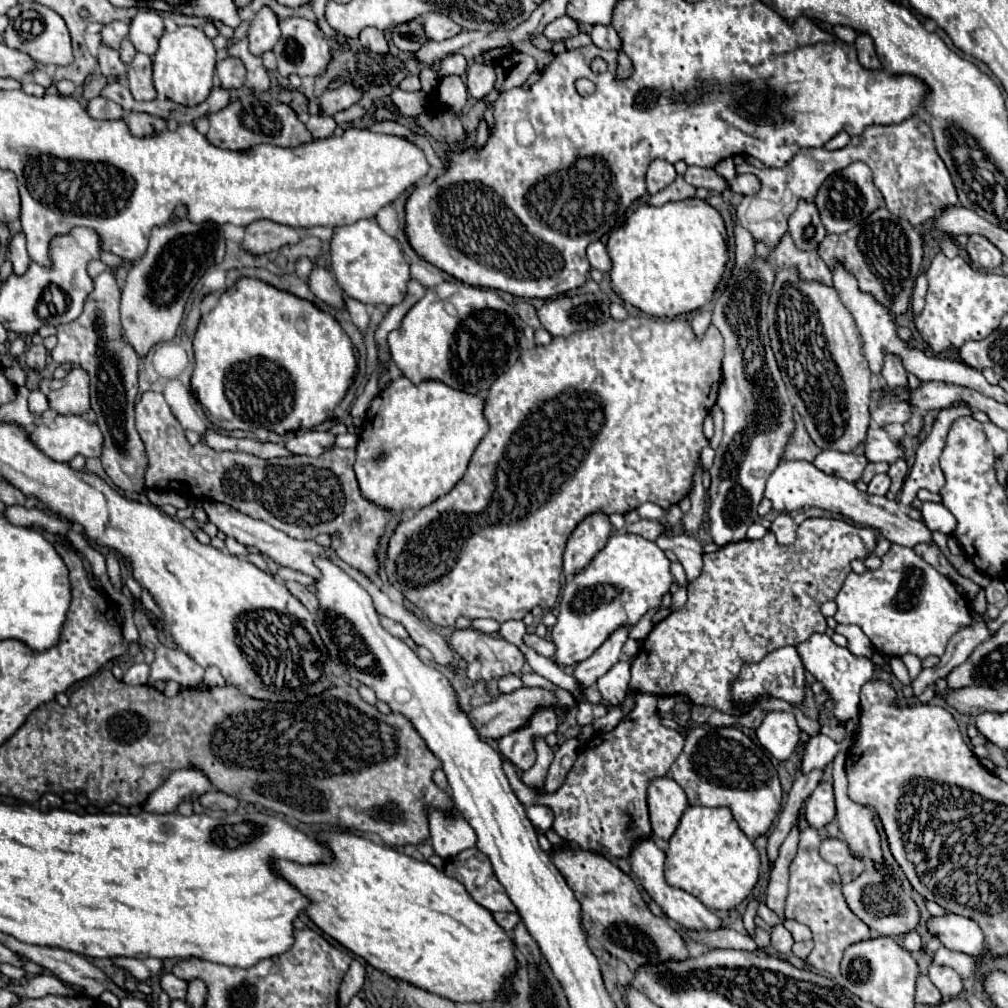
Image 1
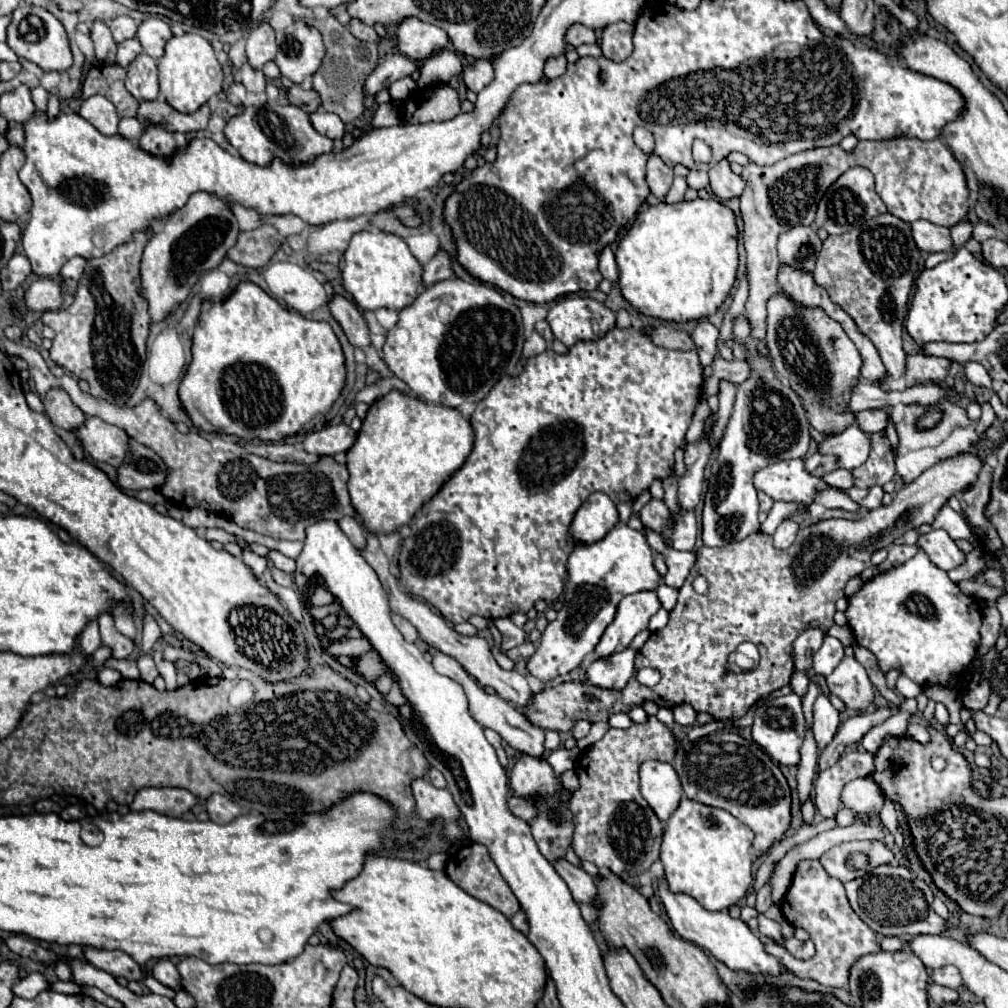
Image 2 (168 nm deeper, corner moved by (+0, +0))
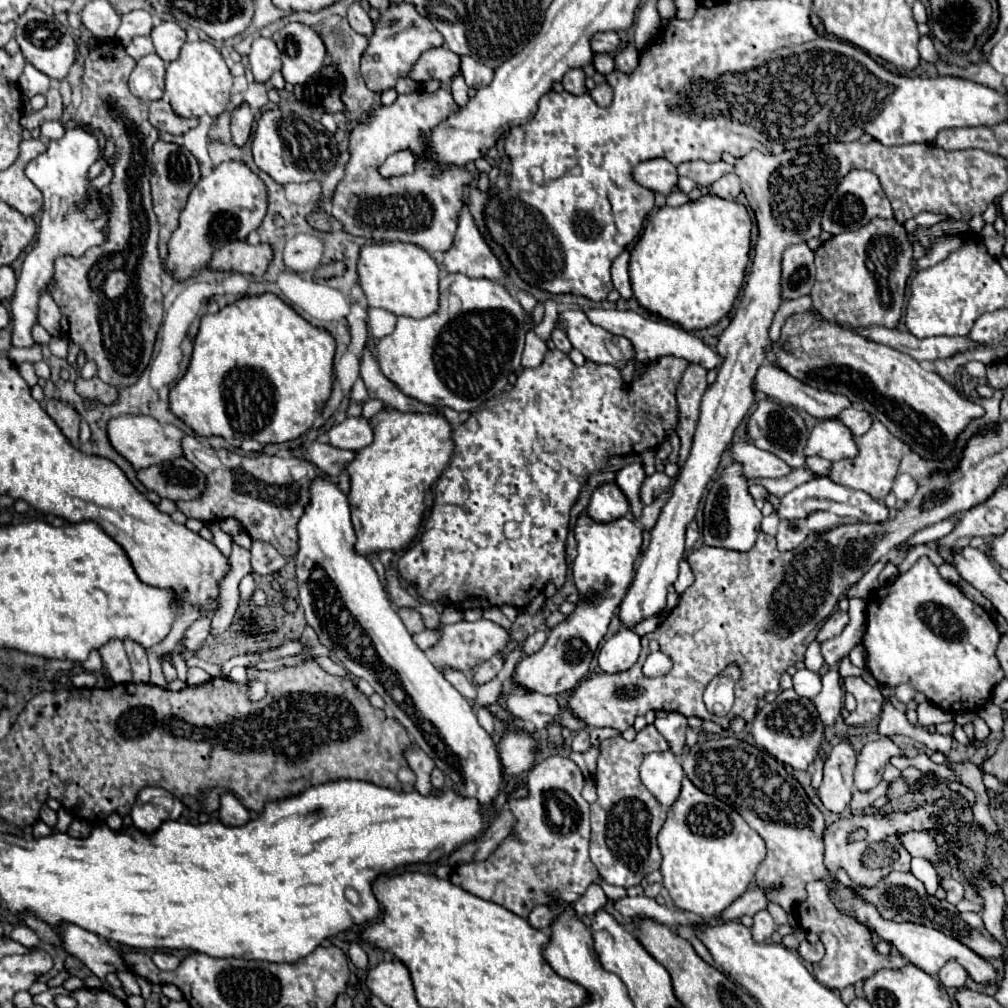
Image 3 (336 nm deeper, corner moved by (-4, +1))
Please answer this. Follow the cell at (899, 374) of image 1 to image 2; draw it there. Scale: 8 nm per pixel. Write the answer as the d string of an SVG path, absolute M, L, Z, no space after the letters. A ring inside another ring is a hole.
M883 213L877 215L873 219L869 219L867 225L857 227L849 233L843 235L829 235L823 241L823 249L817 257L817 265L813 271L815 283L825 287L829 297L839 303L857 323L859 331L865 333L873 345L877 347L881 361L889 373L891 379L899 379L901 375L905 375L905 351L901 345L901 333L903 333L903 321L907 315L907 303L909 303L909 293L911 287L917 279L919 273L919 249L913 241L911 235L911 225L901 221L899 217L891 215L891 213Z

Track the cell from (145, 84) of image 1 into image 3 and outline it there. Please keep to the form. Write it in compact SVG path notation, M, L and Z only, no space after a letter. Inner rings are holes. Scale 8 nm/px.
M147 54L137 60L135 70L129 78L129 88L141 100L159 100L163 96L165 80L165 62L157 54Z

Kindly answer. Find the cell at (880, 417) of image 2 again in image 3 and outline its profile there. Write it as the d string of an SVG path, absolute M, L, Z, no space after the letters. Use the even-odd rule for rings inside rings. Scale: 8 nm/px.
M845 408L845 412L841 412L837 420L841 420L841 424L845 424L853 432L853 436L863 436L871 428L871 416L865 410L857 408Z

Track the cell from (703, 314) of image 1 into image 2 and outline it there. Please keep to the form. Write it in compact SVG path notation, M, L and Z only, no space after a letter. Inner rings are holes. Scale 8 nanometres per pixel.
M701 319L701 321L697 323L697 327L693 329L691 337L693 337L695 345L699 347L699 357L701 357L703 367L707 367L707 365L713 361L713 357L717 355L719 329L717 329L713 323L709 323L707 319Z

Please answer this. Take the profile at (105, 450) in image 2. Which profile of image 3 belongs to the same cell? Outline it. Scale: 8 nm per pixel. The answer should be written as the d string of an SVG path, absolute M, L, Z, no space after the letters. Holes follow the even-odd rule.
M119 416L109 422L109 440L113 448L125 456L135 470L149 468L155 464L171 462L175 458L183 456L181 440L183 432L171 424L161 424L153 416Z

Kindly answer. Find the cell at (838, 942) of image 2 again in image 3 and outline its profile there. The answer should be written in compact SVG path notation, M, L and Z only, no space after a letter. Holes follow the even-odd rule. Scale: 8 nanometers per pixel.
M821 880L809 882L807 892L809 892L807 900L797 904L797 908L795 908L795 914L799 918L799 926L807 932L817 932L821 942L825 944L825 956L821 962L813 964L813 974L823 986L827 986L831 990L840 990L838 992L846 1005L856 998L853 984L857 980L865 980L883 968L903 968L907 964L907 960L903 956L877 954L871 944L871 932L863 924L855 922L853 918L843 916L835 908L835 904L829 900L829 890L827 890L825 882L821 882Z

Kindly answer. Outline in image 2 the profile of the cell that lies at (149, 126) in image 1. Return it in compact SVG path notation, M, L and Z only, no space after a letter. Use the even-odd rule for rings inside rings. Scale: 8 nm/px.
M147 125L137 143L139 143L141 149L145 149L145 151L149 151L153 155L159 155L159 157L169 157L177 149L173 133L165 131L159 125Z

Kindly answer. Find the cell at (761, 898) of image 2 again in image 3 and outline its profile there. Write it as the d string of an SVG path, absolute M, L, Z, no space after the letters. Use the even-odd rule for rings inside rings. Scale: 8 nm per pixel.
M761 910L755 914L755 924L751 928L751 936L757 942L767 942L771 934L775 932L775 922L767 910Z

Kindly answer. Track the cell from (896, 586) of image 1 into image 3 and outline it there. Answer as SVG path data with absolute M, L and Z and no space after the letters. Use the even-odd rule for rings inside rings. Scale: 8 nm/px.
M925 556L895 582L871 594L863 646L867 650L867 668L879 684L895 688L905 682L947 712L975 712L985 706L993 688L1005 678L995 656L999 638L1001 634L991 616L979 604L969 600L955 584L943 580L937 566Z

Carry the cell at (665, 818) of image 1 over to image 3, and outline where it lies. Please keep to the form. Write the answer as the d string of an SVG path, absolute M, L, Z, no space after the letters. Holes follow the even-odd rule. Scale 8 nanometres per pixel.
M665 750L665 752L647 754L641 762L639 772L641 772L641 782L661 802L661 806L669 808L677 800L685 772L673 752Z

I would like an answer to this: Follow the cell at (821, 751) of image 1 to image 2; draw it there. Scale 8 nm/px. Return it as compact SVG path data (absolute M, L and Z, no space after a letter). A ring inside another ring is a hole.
M819 695L813 705L813 733L819 749L825 749L839 727L839 711L829 703L825 695Z

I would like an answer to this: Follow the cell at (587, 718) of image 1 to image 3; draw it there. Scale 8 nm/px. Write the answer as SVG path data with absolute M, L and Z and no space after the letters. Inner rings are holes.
M581 730L581 732L573 734L571 748L573 748L573 752L587 752L587 750L591 748L591 742L589 742L589 732L587 732L587 730Z

